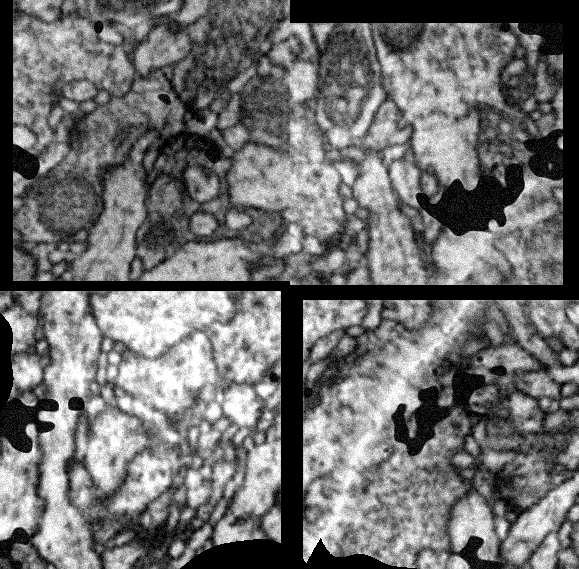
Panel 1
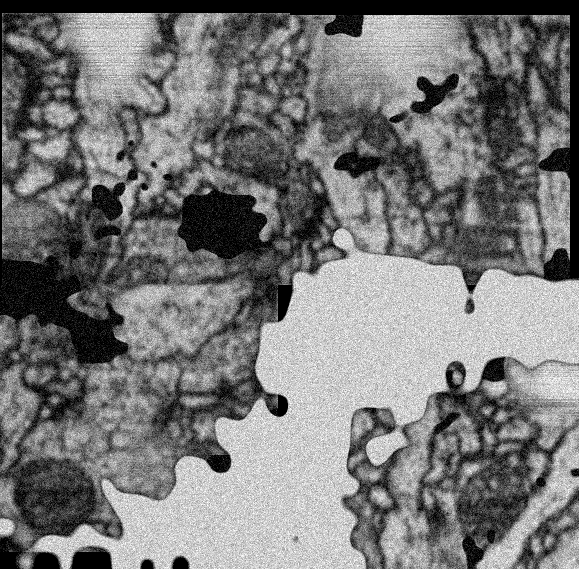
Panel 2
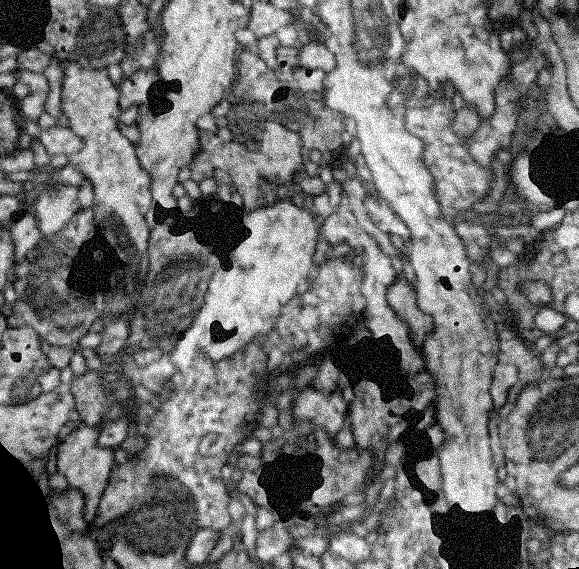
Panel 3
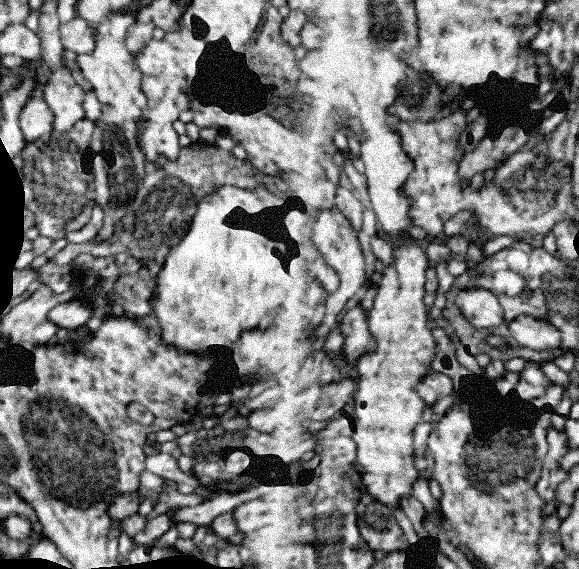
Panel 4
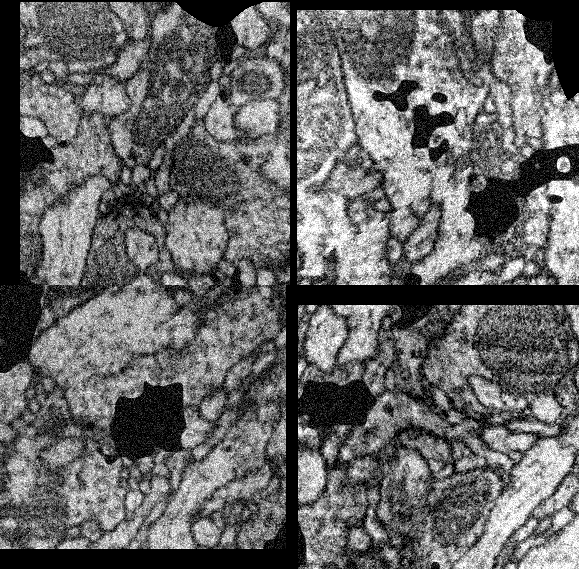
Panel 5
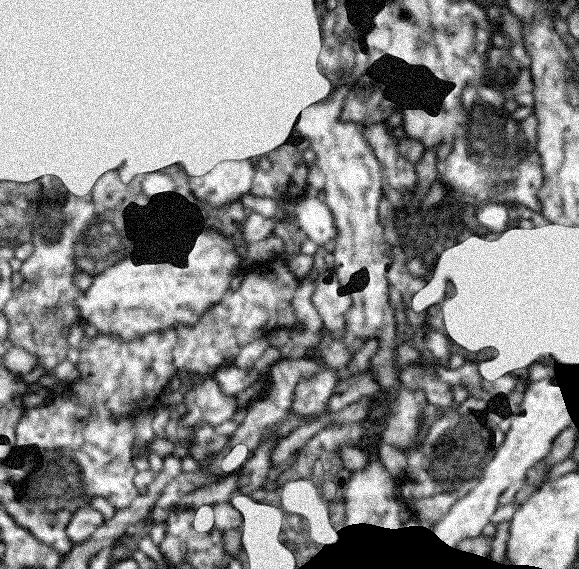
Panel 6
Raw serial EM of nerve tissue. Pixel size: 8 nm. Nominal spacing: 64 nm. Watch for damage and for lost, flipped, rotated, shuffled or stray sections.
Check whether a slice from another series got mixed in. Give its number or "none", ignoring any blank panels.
none

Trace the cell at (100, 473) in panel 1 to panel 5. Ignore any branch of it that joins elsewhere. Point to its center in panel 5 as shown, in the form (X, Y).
(65, 450)

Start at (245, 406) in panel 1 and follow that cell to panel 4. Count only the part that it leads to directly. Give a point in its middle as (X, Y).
(269, 418)

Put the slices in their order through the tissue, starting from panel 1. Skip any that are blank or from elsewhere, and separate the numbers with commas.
1, 5, 6, 2, 3, 4

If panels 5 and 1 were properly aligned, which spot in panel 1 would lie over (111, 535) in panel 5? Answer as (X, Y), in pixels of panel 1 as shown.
(171, 535)

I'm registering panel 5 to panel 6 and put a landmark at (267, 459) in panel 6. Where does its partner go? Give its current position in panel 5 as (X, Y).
(247, 481)

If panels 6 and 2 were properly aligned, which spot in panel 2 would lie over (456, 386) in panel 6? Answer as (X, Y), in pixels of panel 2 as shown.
(488, 431)

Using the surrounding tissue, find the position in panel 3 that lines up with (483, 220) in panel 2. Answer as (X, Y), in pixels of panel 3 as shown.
(532, 139)

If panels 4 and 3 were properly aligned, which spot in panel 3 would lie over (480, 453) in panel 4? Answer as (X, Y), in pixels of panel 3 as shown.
(544, 427)

